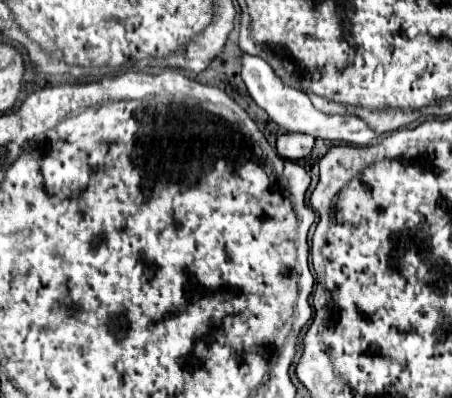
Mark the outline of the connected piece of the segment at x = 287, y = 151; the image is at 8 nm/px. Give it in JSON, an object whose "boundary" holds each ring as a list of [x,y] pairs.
{"boundary":[[[282,134],[278,136],[278,142],[276,142],[278,154],[292,162],[308,156],[312,148],[314,148],[314,138],[308,134]]]}

